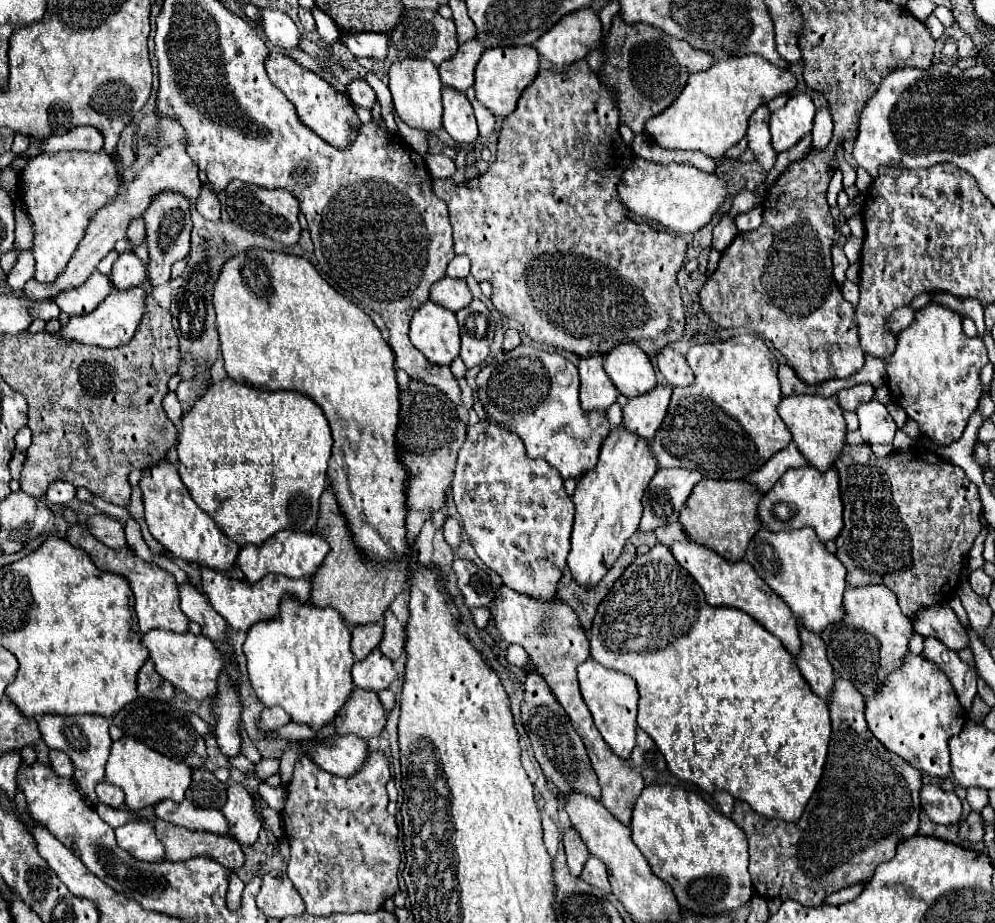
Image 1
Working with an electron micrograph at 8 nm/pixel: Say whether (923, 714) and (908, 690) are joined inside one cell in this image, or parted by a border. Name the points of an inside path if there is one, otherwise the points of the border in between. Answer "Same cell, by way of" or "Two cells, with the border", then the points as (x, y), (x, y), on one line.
Same cell, by way of (918, 702)

